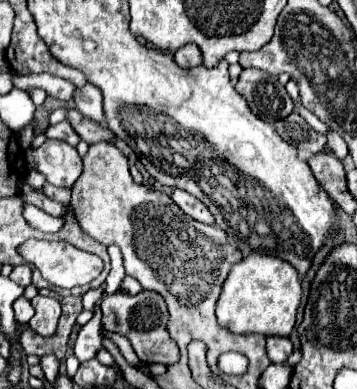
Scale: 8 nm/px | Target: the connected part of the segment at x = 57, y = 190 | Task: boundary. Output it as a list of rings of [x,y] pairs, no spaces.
[[[44,184],[42,186],[42,192],[48,196],[48,198],[52,198],[52,200],[56,200],[56,202],[60,202],[60,204],[68,205],[71,200],[71,190],[65,187],[56,187],[52,186],[52,184]]]

